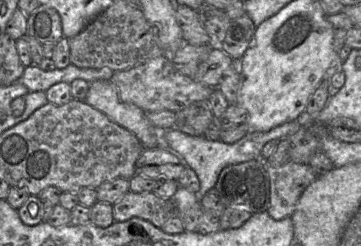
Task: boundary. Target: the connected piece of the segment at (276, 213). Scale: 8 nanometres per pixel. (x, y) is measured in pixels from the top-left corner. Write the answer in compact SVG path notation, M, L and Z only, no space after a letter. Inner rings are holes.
M289 161L282 166L267 162L270 203L267 213L274 220L291 217L305 189L319 176L308 164Z

